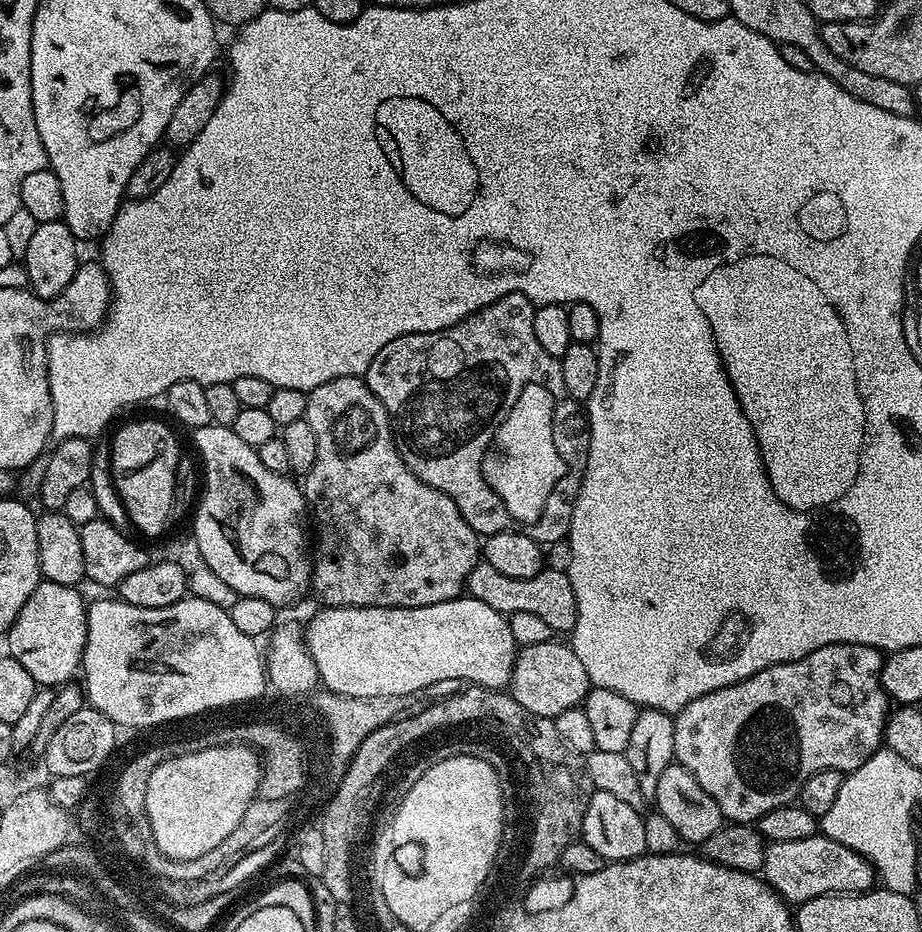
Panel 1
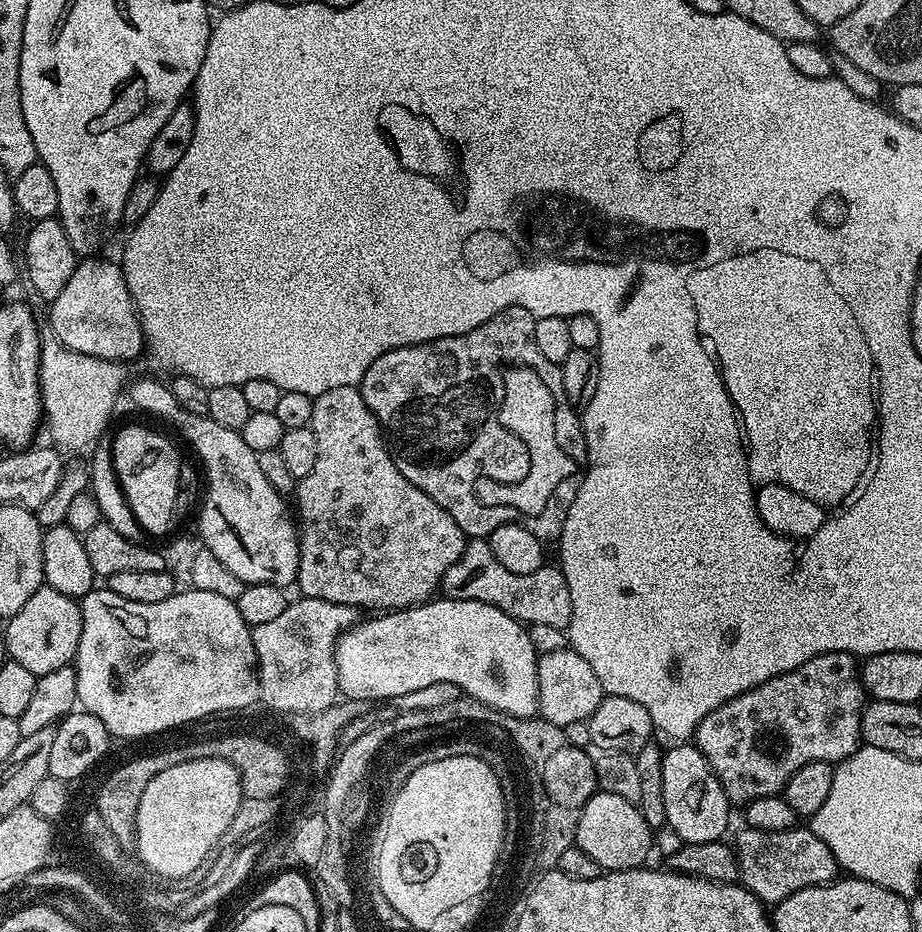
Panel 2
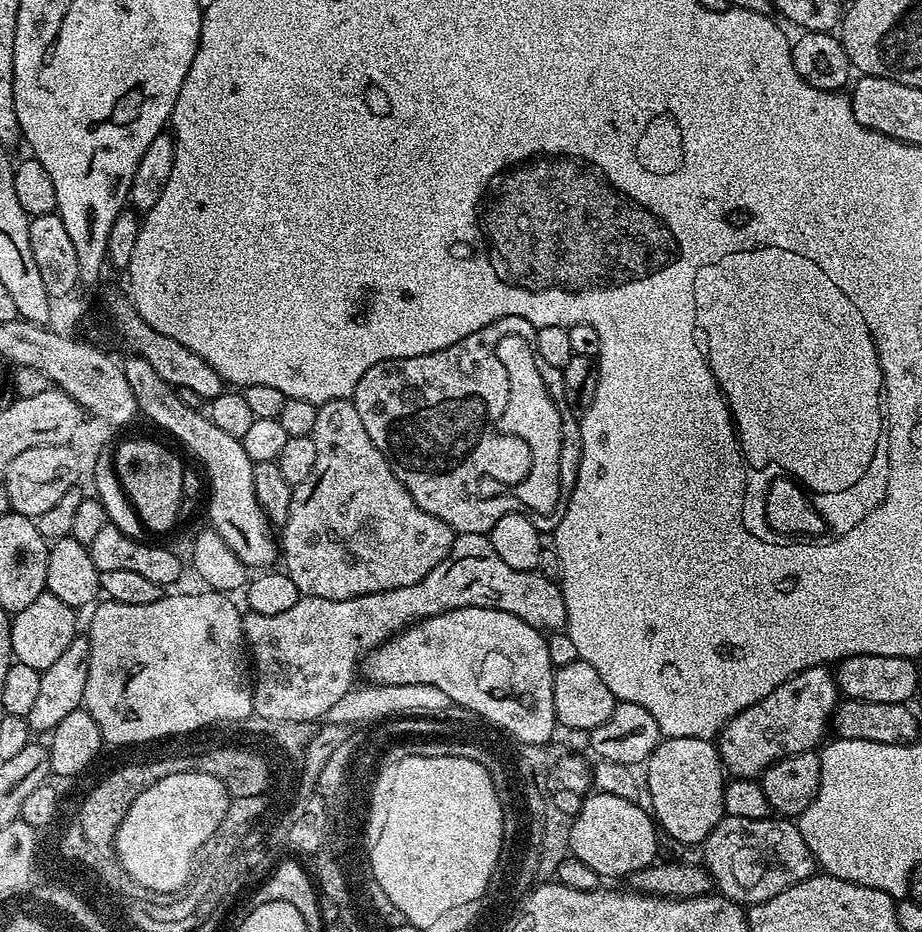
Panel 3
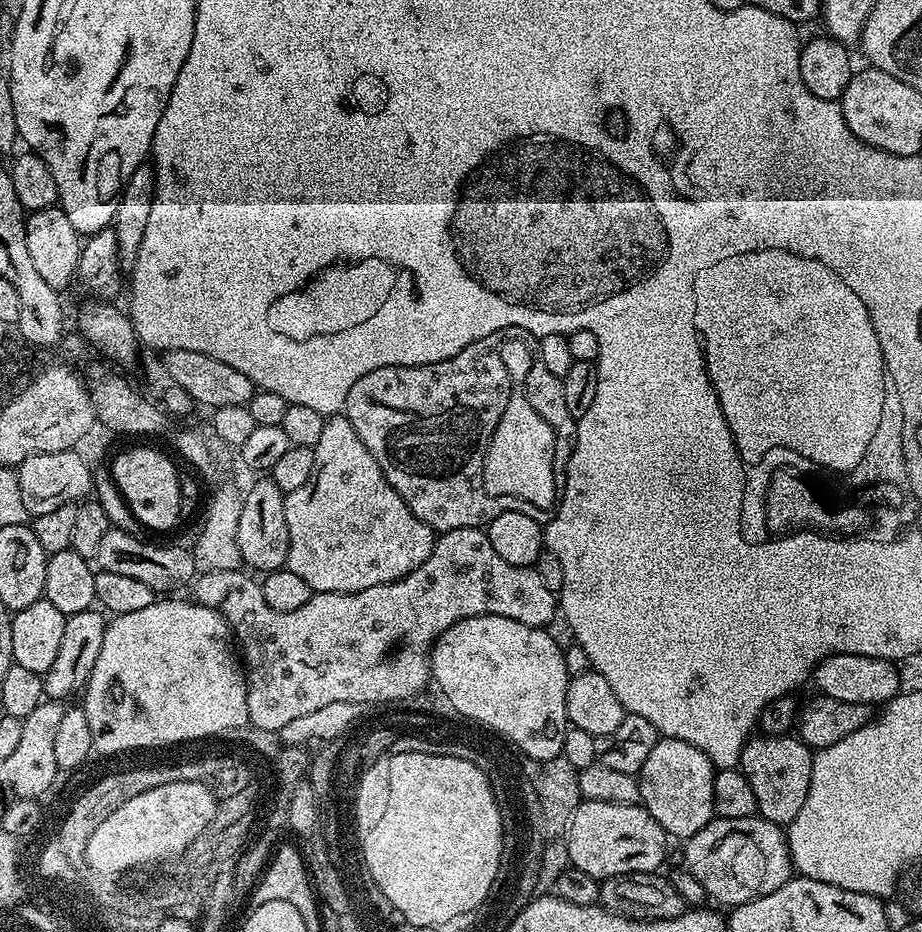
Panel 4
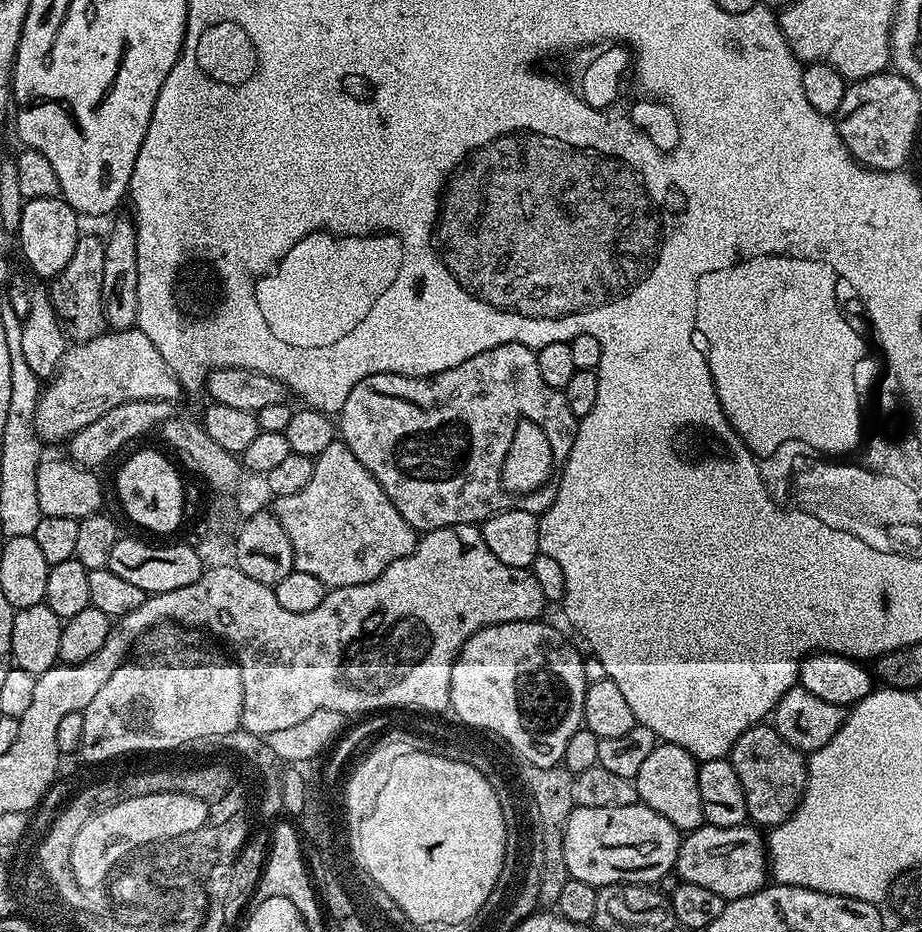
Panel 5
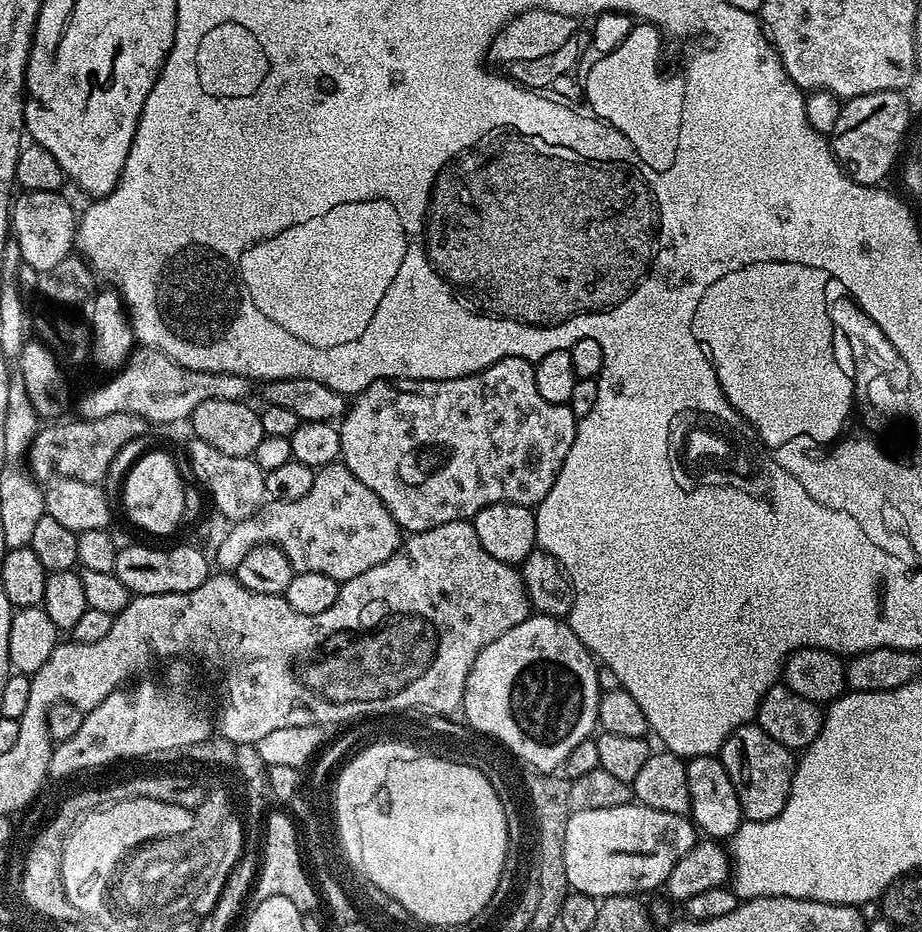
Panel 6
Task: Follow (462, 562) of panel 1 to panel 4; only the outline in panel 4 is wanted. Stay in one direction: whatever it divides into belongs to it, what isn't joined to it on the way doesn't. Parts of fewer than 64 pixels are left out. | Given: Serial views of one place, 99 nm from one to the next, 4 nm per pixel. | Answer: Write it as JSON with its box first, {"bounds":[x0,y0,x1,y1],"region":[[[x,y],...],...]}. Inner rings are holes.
{"bounds":[284,414,437,593],"region":[[[344,414],[325,419],[322,438],[318,438],[314,448],[314,474],[306,481],[306,486],[285,495],[284,505],[290,534],[286,566],[298,574],[298,578],[303,578],[313,593],[357,592],[400,580],[418,570],[436,545],[437,533],[417,518],[396,487],[384,477],[374,454],[366,450],[362,438],[358,438],[358,430],[354,430]]]}

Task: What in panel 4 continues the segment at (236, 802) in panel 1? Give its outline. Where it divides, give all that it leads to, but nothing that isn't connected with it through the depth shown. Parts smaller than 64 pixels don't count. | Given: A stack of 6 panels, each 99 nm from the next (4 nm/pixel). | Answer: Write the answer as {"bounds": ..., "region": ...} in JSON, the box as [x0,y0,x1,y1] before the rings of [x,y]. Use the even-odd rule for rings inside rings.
{"bounds":[92,782,218,872],"region":[[[170,782],[162,786],[154,786],[154,790],[146,790],[138,794],[138,798],[130,798],[123,806],[118,806],[106,822],[102,822],[100,832],[95,832],[92,837],[92,863],[104,872],[115,871],[118,866],[126,866],[129,860],[138,862],[148,856],[161,856],[165,850],[171,848],[190,847],[194,837],[209,831],[218,805],[218,798],[204,784],[198,782]]]}

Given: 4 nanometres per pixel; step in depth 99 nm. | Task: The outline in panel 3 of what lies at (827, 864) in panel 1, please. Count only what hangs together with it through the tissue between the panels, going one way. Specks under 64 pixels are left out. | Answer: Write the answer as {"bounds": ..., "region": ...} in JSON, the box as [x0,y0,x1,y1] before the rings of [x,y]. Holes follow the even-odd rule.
{"bounds":[702,816,818,906],"region":[[[725,816],[704,840],[702,851],[704,851],[702,863],[712,875],[715,891],[741,906],[766,902],[766,898],[774,898],[774,894],[782,894],[782,890],[790,890],[790,886],[810,878],[818,868],[810,846],[806,846],[806,838],[802,838],[799,823],[788,818],[763,820],[762,818]]]}

